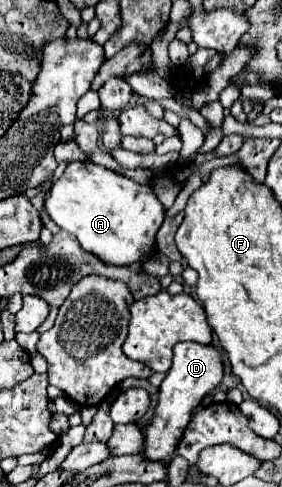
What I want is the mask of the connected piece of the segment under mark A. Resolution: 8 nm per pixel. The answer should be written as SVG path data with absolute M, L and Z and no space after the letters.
M71 162L65 174L53 182L45 208L57 226L79 240L83 250L111 266L139 262L141 256L155 250L157 232L167 214L149 184L137 184L93 162Z

